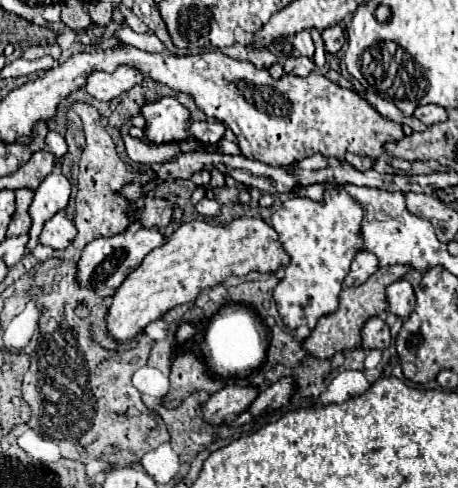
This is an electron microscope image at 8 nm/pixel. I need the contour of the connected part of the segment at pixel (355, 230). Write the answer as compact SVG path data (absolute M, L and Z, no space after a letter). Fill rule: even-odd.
M326 192L324 204L310 202L302 196L290 196L272 216L272 228L280 234L280 242L290 254L290 264L284 266L284 280L274 290L274 300L286 328L296 330L306 324L314 328L320 316L332 314L338 308L342 280L350 272L350 262L358 250L364 250L360 236L362 206L346 192Z

